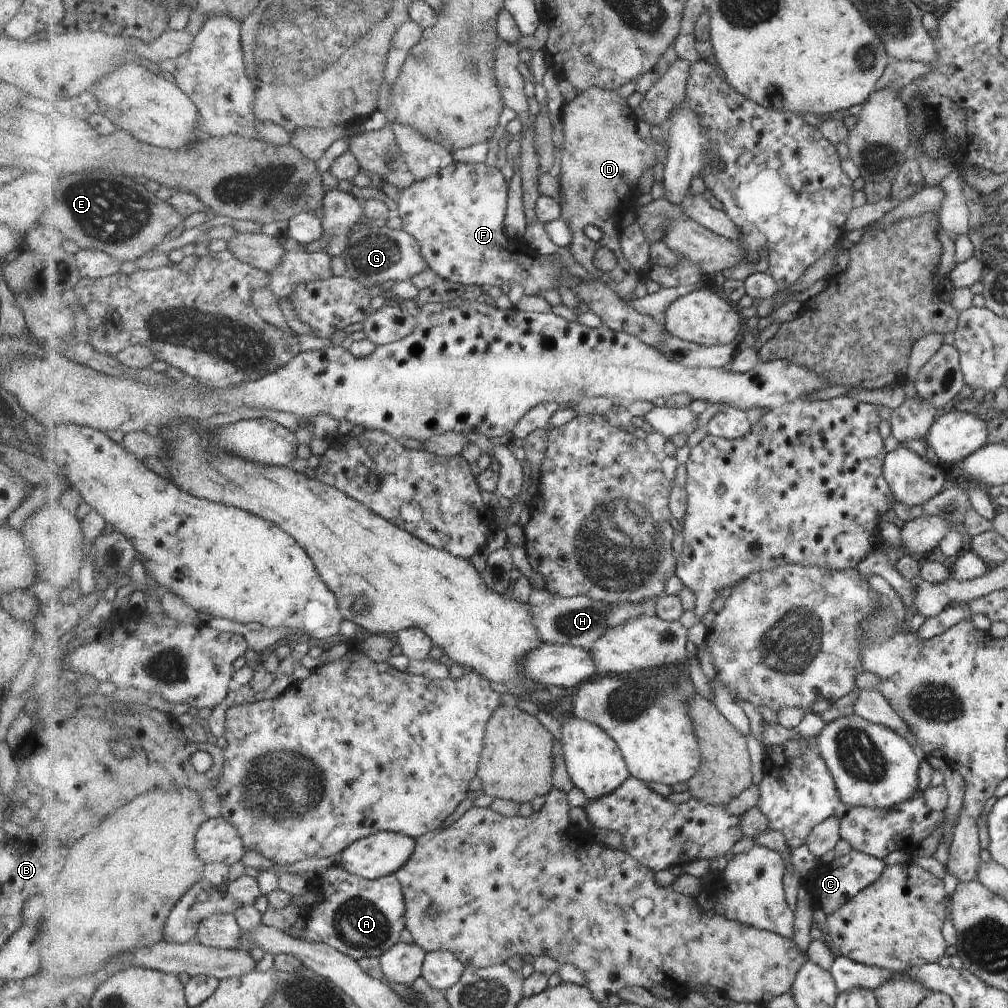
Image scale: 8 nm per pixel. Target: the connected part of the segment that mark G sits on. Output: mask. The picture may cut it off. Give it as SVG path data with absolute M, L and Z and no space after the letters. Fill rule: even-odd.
M357 223L349 233L348 247L339 256L345 265L341 277L356 279L367 288L383 282L409 281L413 276L431 269L421 254L419 241L402 228L391 229L374 224Z

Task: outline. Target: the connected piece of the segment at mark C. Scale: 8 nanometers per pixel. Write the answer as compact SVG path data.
M851 849L847 854L835 857L829 863L819 863L816 869L803 877L803 887L812 897L813 907L821 909L826 918L837 912L844 902L851 900L860 890L875 882L884 870L882 859Z

